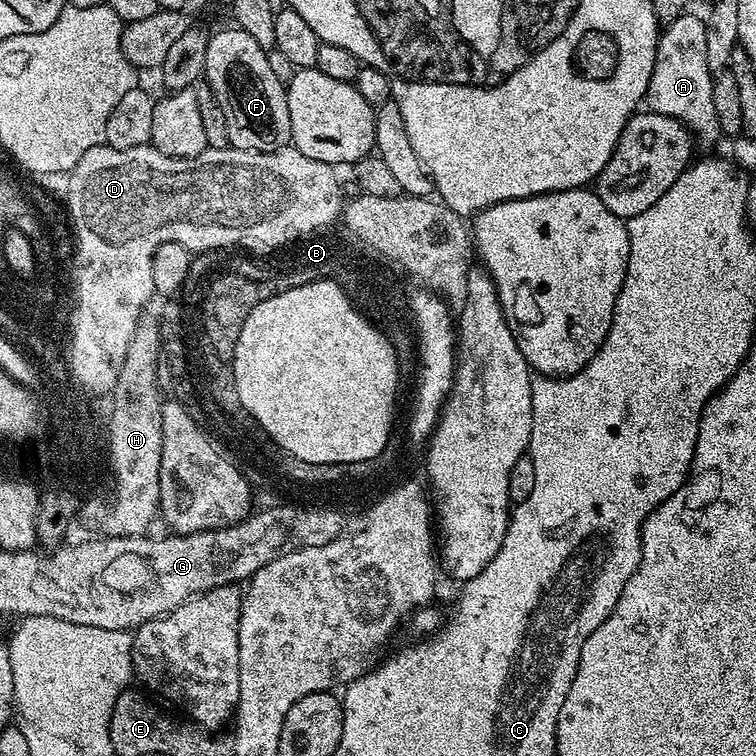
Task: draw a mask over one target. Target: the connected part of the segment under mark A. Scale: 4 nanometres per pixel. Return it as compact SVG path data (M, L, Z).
M691 14L663 25L656 47L656 61L649 74L646 104L651 111L682 122L699 139L701 136L704 140L712 140L718 136L718 129L712 89L714 73L706 60L706 28L707 23L701 17L699 20Z

